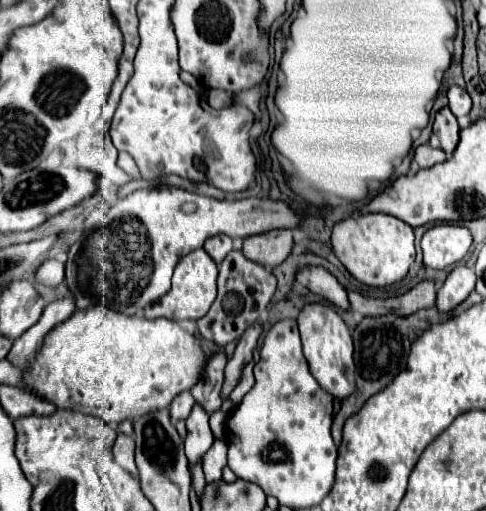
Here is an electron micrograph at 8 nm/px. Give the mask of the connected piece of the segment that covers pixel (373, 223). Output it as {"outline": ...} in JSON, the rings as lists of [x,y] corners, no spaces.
{"outline":[[[365,213],[351,215],[333,227],[331,235],[333,253],[343,267],[359,281],[369,287],[387,287],[405,279],[411,261],[415,261],[413,229],[393,215]]]}

